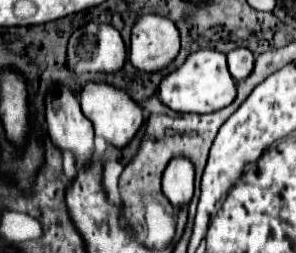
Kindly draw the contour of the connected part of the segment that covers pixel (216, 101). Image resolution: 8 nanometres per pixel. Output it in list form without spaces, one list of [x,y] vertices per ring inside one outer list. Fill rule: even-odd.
[[[200,50],[188,56],[188,60],[160,82],[162,102],[176,112],[208,114],[226,108],[236,98],[236,82],[228,72],[226,56],[216,50]]]

